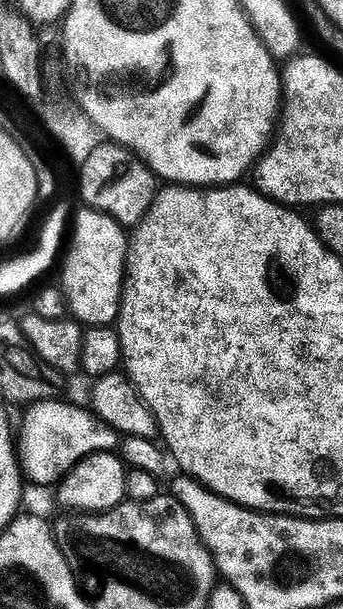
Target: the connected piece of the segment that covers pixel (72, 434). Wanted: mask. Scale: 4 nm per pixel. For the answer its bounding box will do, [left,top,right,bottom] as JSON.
[21,400,121,486]

